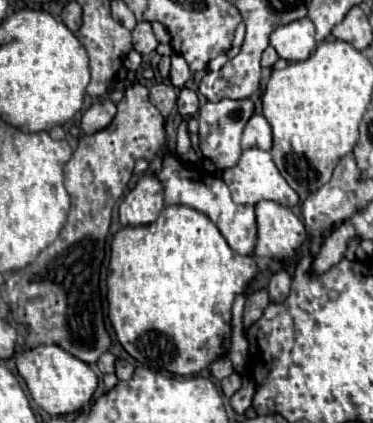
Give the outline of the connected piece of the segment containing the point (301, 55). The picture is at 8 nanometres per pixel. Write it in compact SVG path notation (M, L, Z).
M307 17L281 25L271 33L271 45L285 61L305 61L315 49L315 25Z

